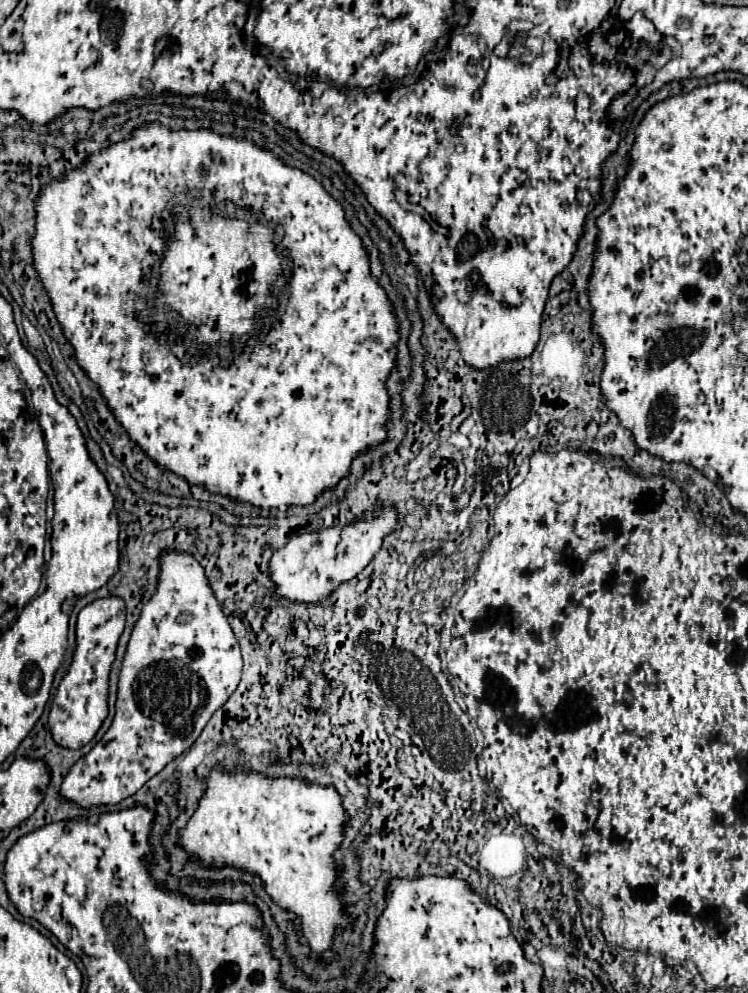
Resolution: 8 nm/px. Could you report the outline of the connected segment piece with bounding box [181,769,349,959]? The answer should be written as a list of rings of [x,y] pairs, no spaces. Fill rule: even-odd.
[[[237,769],[233,775],[211,771],[207,781],[207,793],[203,795],[199,809],[181,831],[181,843],[187,851],[197,855],[207,865],[235,865],[261,875],[267,893],[285,909],[297,913],[297,923],[303,929],[303,943],[309,943],[313,955],[331,959],[331,943],[337,927],[345,929],[349,915],[335,895],[337,869],[333,863],[333,851],[343,839],[343,825],[347,813],[343,811],[341,797],[333,787],[307,785],[301,779],[267,779],[263,775],[245,773]]]

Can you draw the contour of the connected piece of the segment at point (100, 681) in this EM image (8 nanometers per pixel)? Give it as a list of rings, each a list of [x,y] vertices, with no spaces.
[[[119,597],[95,599],[79,611],[75,657],[53,697],[49,713],[49,729],[57,745],[67,749],[83,747],[94,738],[103,719],[107,717],[109,671],[115,661],[115,649],[124,625],[125,603],[123,605],[123,599]]]

